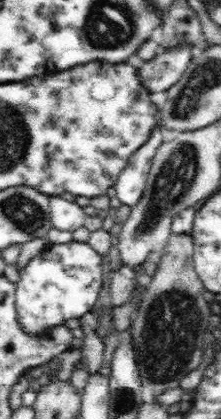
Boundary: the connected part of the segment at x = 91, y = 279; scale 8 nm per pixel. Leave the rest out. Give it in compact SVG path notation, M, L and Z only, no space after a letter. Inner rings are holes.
M69 242L66 244L50 244L38 256L34 257L20 270L20 281L16 283L16 310L19 325L26 334L37 337L50 327L65 324L69 319L82 318L94 307L99 295L104 292L102 277L102 256L88 243Z

